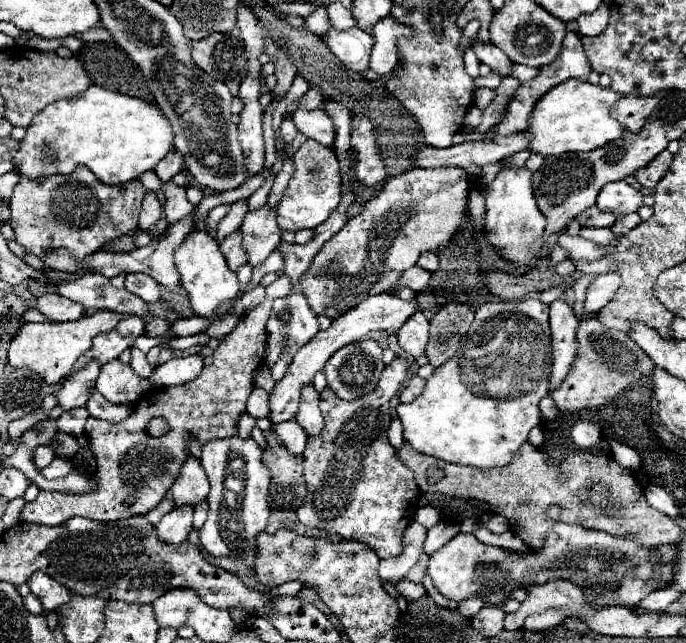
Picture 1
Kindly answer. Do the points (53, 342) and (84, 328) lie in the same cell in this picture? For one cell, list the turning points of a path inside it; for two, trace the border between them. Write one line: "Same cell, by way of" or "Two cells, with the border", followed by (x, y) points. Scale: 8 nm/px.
Same cell, by way of (80, 344)

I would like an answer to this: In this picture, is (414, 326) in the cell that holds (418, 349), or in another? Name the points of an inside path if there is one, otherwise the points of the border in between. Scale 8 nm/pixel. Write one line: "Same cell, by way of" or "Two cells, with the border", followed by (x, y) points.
Same cell, by way of (422, 342)

